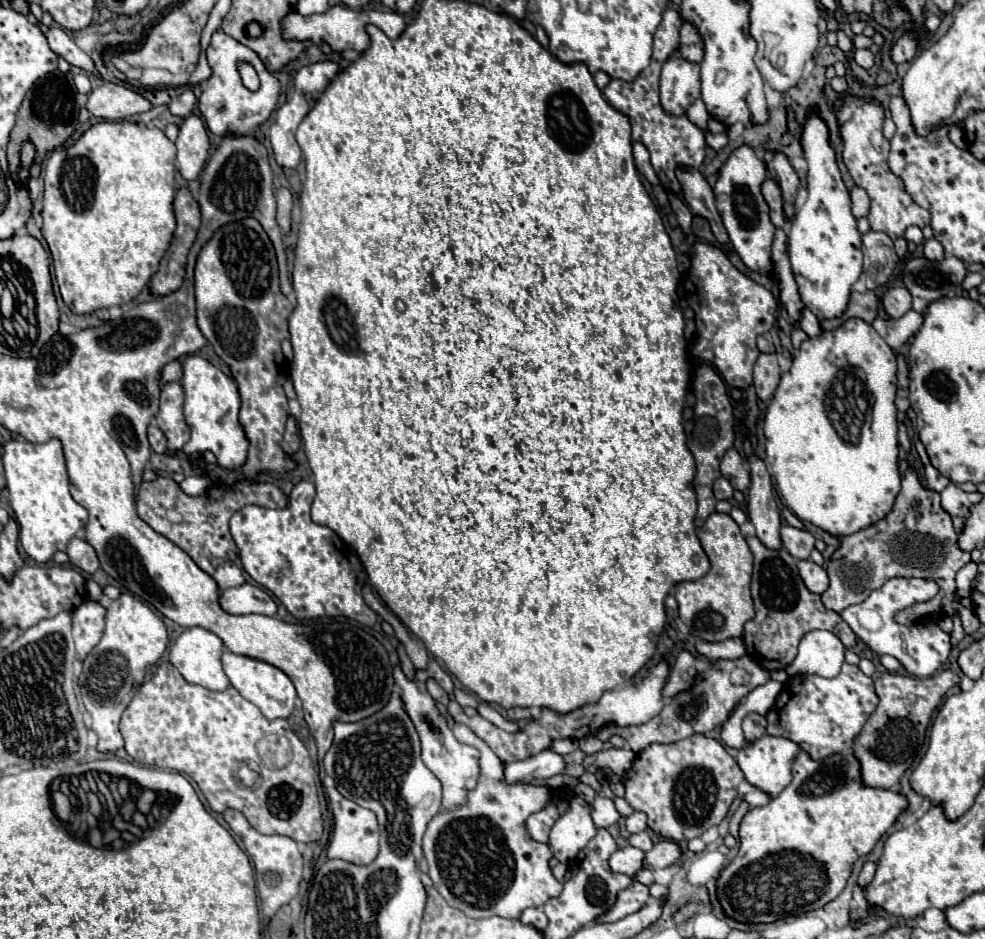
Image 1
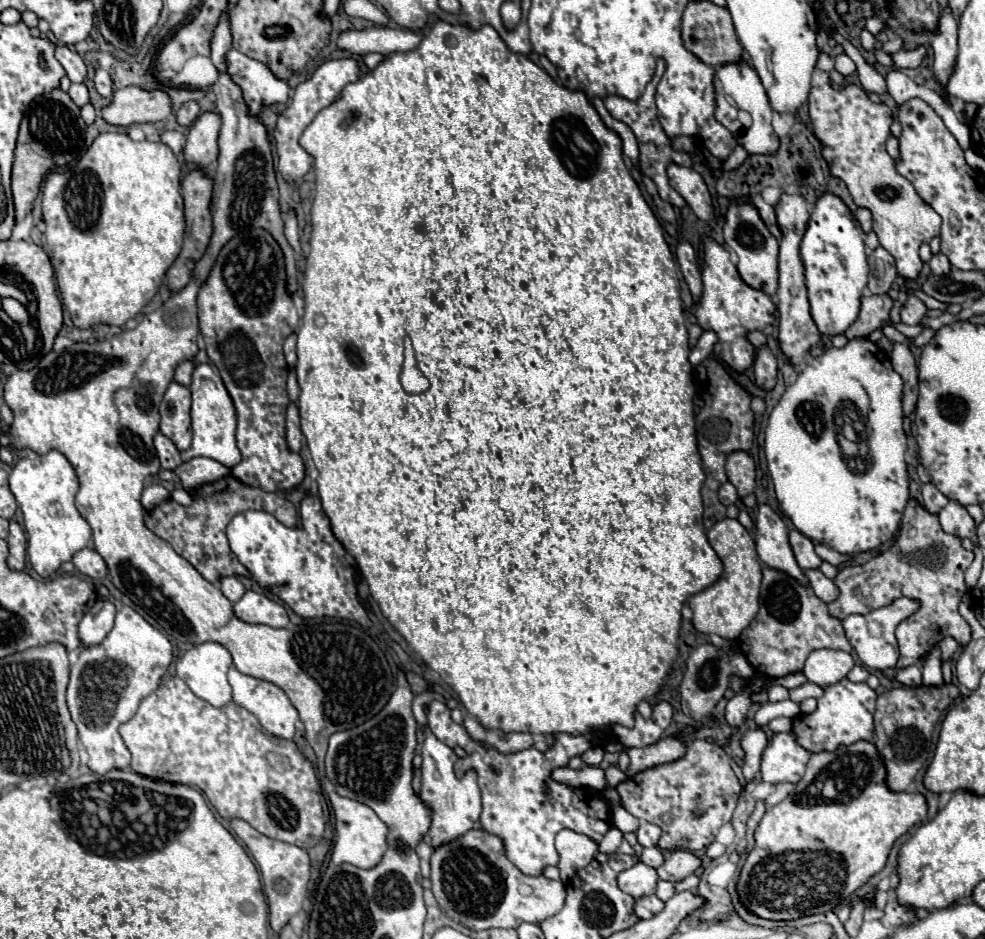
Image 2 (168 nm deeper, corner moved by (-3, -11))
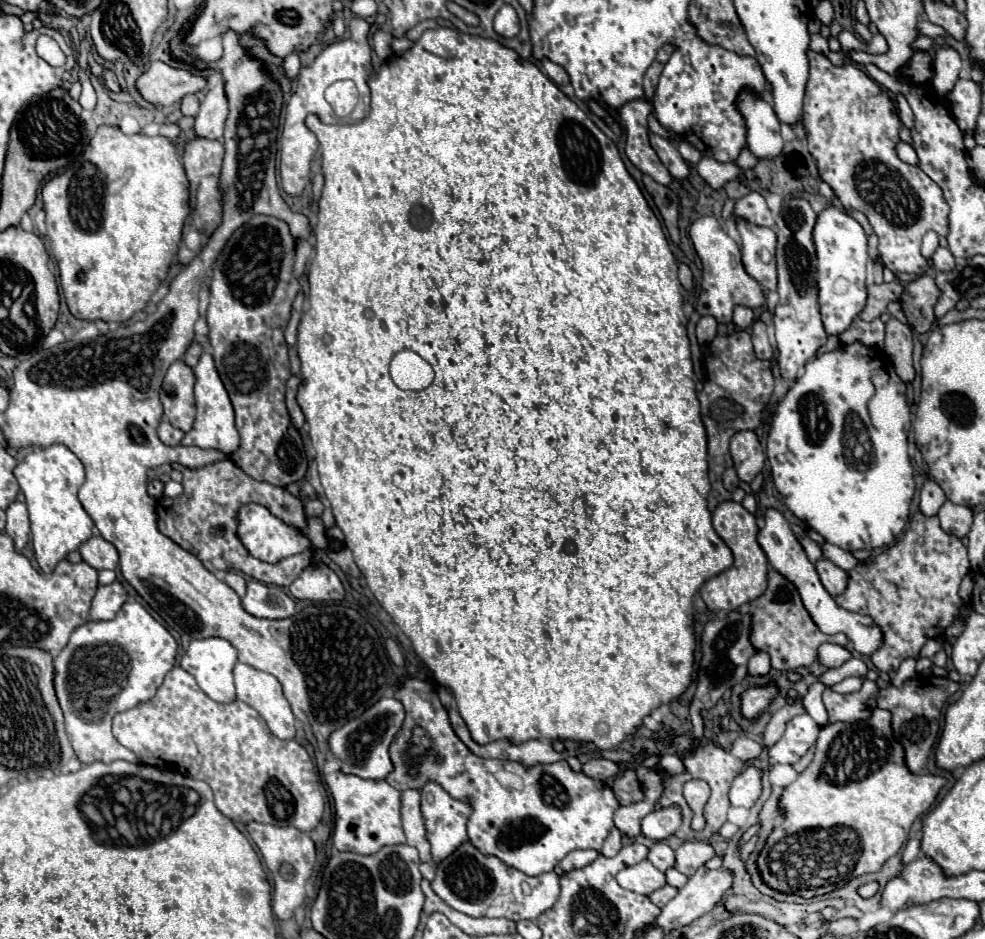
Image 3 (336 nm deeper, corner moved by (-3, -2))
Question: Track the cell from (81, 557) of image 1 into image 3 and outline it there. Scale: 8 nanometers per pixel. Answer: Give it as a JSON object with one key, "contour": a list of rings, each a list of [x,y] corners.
{"contour":[[[90,537],[78,547],[82,559],[92,565],[94,569],[116,569],[118,565],[118,551],[112,543],[102,537]]]}

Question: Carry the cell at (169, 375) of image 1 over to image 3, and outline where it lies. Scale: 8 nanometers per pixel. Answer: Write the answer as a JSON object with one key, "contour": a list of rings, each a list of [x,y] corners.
{"contour":[[[192,343],[192,345],[186,349],[186,353],[184,353],[184,363],[186,363],[188,367],[196,367],[200,353],[202,353],[202,347],[200,347],[198,343]]]}

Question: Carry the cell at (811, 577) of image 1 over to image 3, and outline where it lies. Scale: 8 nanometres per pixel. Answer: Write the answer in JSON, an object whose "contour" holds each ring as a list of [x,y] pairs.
{"contour":[[[820,559],[816,561],[816,571],[820,575],[820,581],[824,585],[824,589],[836,597],[840,595],[844,589],[846,589],[846,583],[848,583],[848,575],[844,569],[836,567],[834,563],[830,563],[828,559]]]}

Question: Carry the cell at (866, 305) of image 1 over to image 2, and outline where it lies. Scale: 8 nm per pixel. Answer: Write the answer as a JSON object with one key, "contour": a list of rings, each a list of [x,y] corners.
{"contour":[[[880,294],[880,296],[870,296],[870,298],[862,298],[862,308],[860,314],[856,318],[856,322],[846,330],[846,336],[852,338],[864,338],[870,332],[878,330],[886,320],[888,320],[888,312],[892,308],[892,298],[888,294]]]}

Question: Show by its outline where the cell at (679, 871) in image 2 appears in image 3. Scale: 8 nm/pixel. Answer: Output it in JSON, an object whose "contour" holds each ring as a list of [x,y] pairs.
{"contour":[[[684,841],[676,849],[674,869],[678,869],[684,875],[692,875],[712,857],[714,857],[714,849],[708,841]]]}

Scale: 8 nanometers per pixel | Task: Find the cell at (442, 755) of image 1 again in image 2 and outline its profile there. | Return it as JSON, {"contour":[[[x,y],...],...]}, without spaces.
{"contour":[[[424,728],[424,732],[426,732],[426,740],[420,746],[420,754],[424,758],[420,798],[432,814],[432,824],[428,830],[430,844],[434,848],[438,848],[440,844],[448,844],[448,842],[456,840],[456,836],[462,836],[464,832],[478,826],[478,818],[482,812],[480,788],[478,788],[478,776],[474,770],[466,772],[464,778],[456,778],[454,762],[458,760],[458,756],[454,754],[454,750],[448,748],[444,742],[440,742],[436,736],[432,736],[432,732],[428,728]]]}

